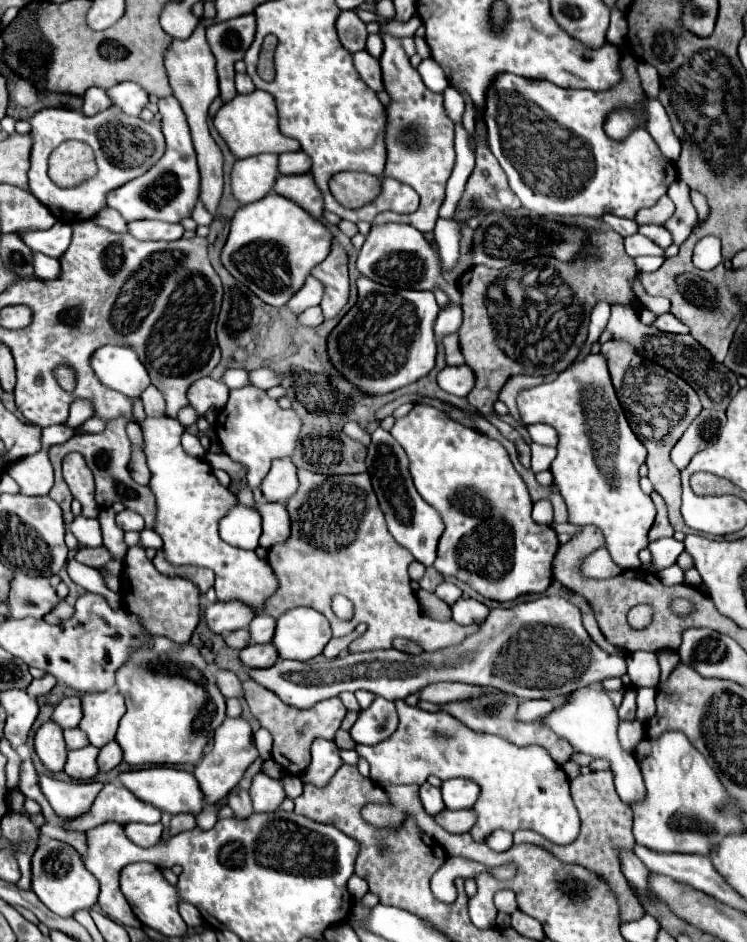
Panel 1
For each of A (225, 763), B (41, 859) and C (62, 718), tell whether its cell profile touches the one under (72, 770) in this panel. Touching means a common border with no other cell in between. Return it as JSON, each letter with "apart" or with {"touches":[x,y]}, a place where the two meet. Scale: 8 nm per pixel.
{"A":"apart","B":"apart","C":"apart"}

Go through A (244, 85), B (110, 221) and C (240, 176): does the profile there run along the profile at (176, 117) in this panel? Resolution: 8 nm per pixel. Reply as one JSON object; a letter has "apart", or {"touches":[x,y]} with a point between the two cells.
{"A":"apart","B":{"touches":[118,213]},"C":"apart"}

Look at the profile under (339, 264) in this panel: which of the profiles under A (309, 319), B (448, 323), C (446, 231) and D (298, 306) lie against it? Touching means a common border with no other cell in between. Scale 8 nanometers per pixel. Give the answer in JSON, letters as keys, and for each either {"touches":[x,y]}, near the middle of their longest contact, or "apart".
{"A":{"touches":[321,311]},"B":"apart","C":"apart","D":{"touches":[321,284]}}

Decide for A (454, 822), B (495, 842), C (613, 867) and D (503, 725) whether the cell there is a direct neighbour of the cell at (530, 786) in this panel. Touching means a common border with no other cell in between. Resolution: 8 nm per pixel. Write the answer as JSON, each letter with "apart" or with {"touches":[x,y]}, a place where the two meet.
{"A":{"touches":[475,819]},"B":{"touches":[495,831]},"C":{"touches":[548,839]},"D":{"touches":[501,737]}}

